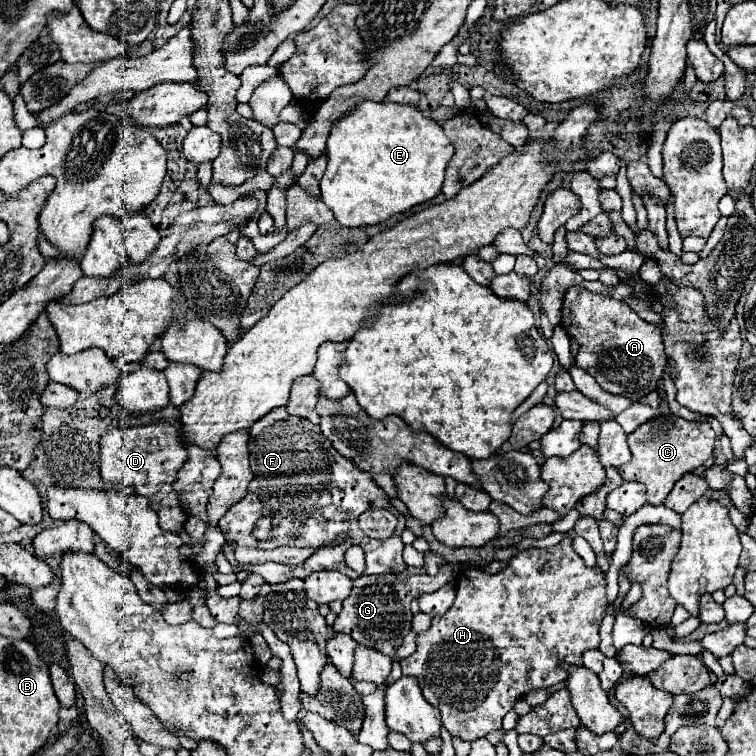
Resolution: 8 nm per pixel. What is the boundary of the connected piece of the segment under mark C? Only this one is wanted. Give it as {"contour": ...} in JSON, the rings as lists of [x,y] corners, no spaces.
{"contour":[[[662,413],[648,423],[642,423],[628,435],[628,445],[632,451],[630,463],[620,467],[620,475],[624,481],[638,481],[646,485],[646,503],[662,505],[662,501],[672,491],[674,483],[684,475],[698,467],[702,467],[714,453],[716,433],[710,423],[686,421],[674,413]]]}

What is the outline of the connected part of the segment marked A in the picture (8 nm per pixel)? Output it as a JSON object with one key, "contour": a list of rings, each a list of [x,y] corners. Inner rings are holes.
{"contour":[[[570,287],[562,301],[560,325],[580,345],[576,365],[590,373],[604,391],[642,401],[656,389],[666,367],[660,329],[640,319],[624,301],[596,295],[582,287]]]}

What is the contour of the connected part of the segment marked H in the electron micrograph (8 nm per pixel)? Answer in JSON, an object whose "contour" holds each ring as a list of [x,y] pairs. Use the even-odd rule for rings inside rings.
{"contour":[[[564,535],[564,539],[550,547],[550,549],[538,549],[538,547],[532,547],[528,551],[520,551],[516,557],[512,557],[508,561],[508,565],[498,571],[498,573],[488,573],[482,565],[470,565],[466,569],[462,569],[458,573],[458,579],[456,579],[456,599],[452,603],[452,607],[442,615],[442,617],[434,617],[432,619],[432,627],[424,633],[418,635],[416,643],[418,643],[418,649],[416,653],[412,653],[410,657],[402,659],[400,665],[402,665],[402,673],[404,675],[412,675],[418,679],[420,683],[420,689],[424,693],[424,699],[434,705],[440,713],[442,713],[442,725],[452,733],[452,735],[458,735],[460,739],[464,741],[472,741],[476,737],[486,737],[490,731],[496,731],[496,729],[502,729],[502,717],[514,707],[516,699],[522,697],[526,691],[530,689],[546,689],[550,685],[556,685],[560,681],[564,681],[566,677],[566,671],[558,669],[558,663],[570,663],[570,665],[582,665],[582,653],[586,649],[596,649],[600,639],[598,639],[598,629],[600,629],[600,623],[602,623],[602,617],[604,617],[604,611],[608,607],[606,603],[606,583],[604,583],[604,573],[600,571],[600,567],[586,567],[582,557],[574,551],[572,547],[572,539],[568,535]]]}

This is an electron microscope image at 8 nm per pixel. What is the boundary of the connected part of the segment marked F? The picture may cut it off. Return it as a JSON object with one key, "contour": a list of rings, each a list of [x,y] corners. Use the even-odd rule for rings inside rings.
{"contour":[[[278,407],[278,409],[270,411],[268,415],[264,415],[250,427],[248,449],[250,449],[250,469],[254,473],[254,479],[250,481],[248,495],[244,499],[240,499],[238,503],[234,503],[226,511],[226,515],[220,519],[218,525],[220,525],[222,533],[228,539],[232,539],[236,545],[246,545],[246,547],[276,549],[280,545],[292,545],[292,547],[314,549],[310,559],[306,559],[306,563],[296,565],[296,567],[280,565],[280,563],[264,563],[264,565],[248,567],[254,573],[262,571],[260,575],[268,583],[286,581],[292,577],[306,579],[310,573],[324,571],[324,569],[334,569],[334,571],[348,575],[350,579],[356,579],[358,573],[352,571],[344,561],[344,553],[352,545],[360,545],[364,549],[364,553],[366,553],[364,573],[368,573],[368,575],[406,569],[406,563],[402,559],[404,543],[400,539],[400,531],[394,531],[394,535],[384,541],[370,539],[362,531],[358,531],[360,513],[364,513],[366,509],[370,509],[374,505],[390,509],[400,519],[400,523],[404,521],[404,517],[394,507],[388,505],[386,493],[372,481],[370,473],[360,471],[352,463],[352,459],[344,459],[344,455],[340,455],[332,447],[332,443],[328,443],[328,439],[324,439],[316,431],[320,431],[318,425],[308,423],[308,419],[288,415],[286,407]],[[308,467],[316,467],[316,469],[328,467],[328,471],[332,473],[334,479],[332,481],[310,481],[312,487],[308,487]],[[260,517],[272,519],[272,525],[274,525],[272,541],[258,541],[250,535],[250,531],[254,529],[254,523]],[[296,529],[300,531],[302,539],[290,541],[288,535]],[[344,531],[346,531],[346,539],[342,543],[336,543],[334,535],[340,537],[340,535],[344,535]]]}

